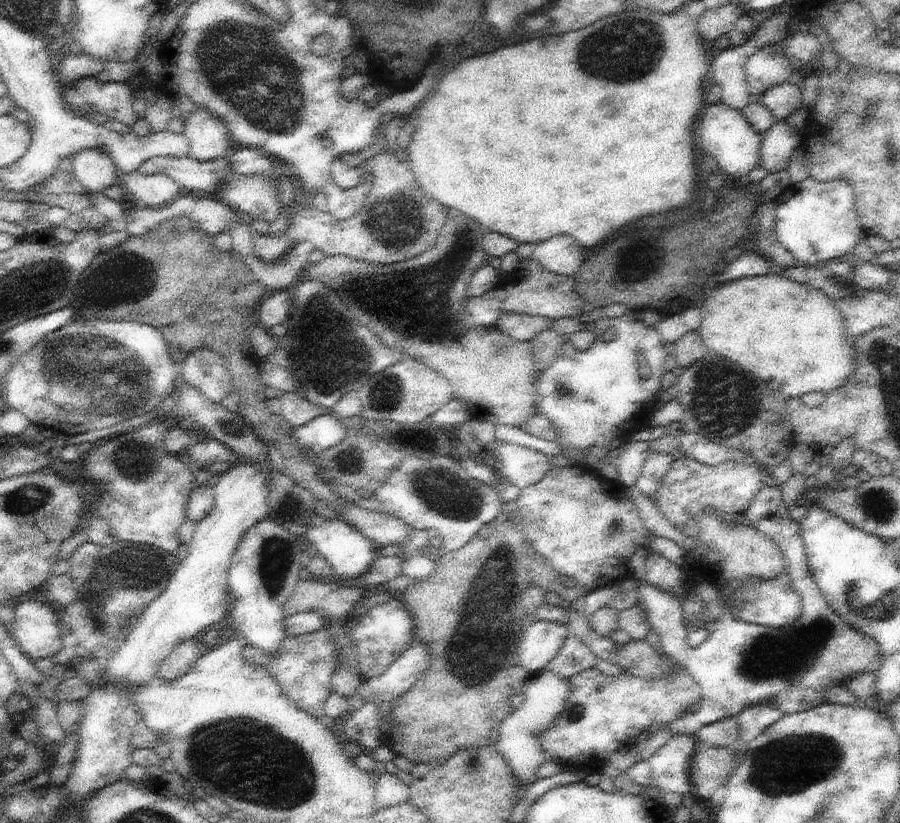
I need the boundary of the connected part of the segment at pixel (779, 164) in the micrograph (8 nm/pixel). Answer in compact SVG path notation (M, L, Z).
M777 120L777 122L763 135L760 165L768 174L787 170L790 157L796 148L802 146L802 144L803 138L801 134L798 134L786 120Z

